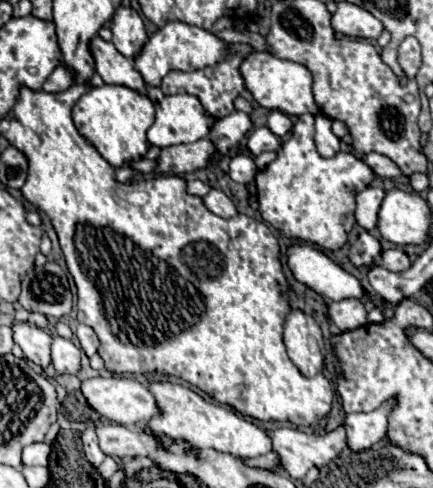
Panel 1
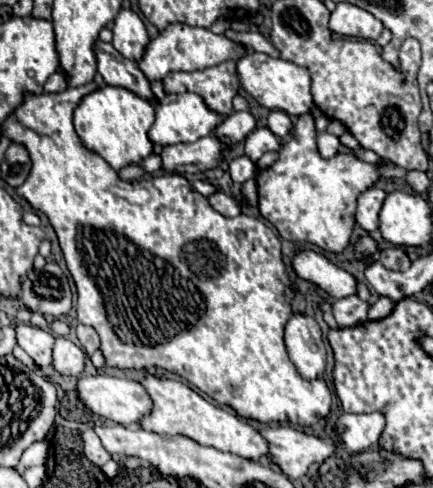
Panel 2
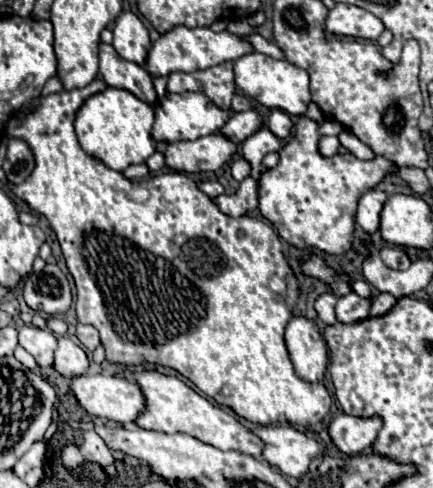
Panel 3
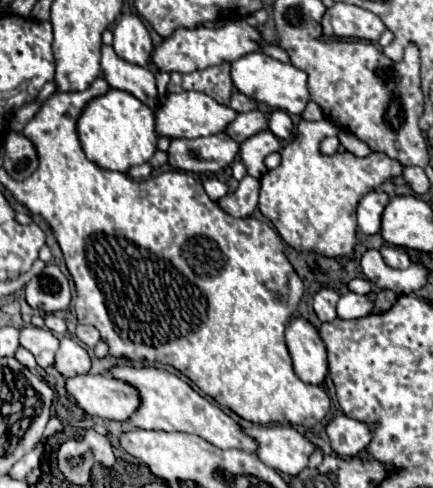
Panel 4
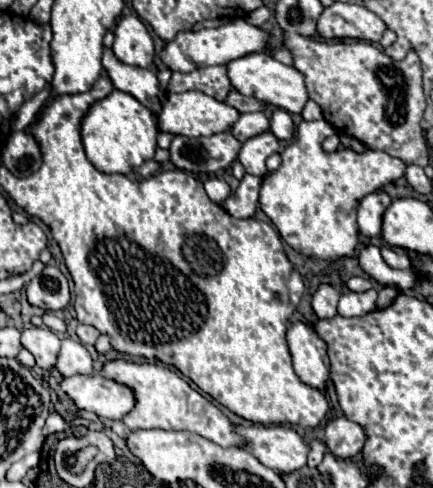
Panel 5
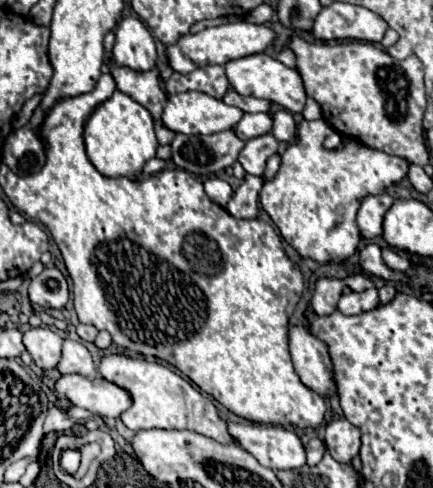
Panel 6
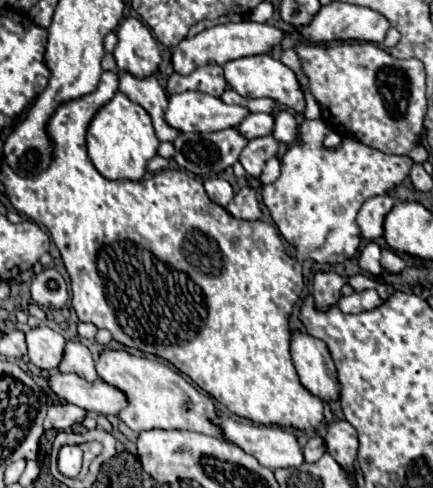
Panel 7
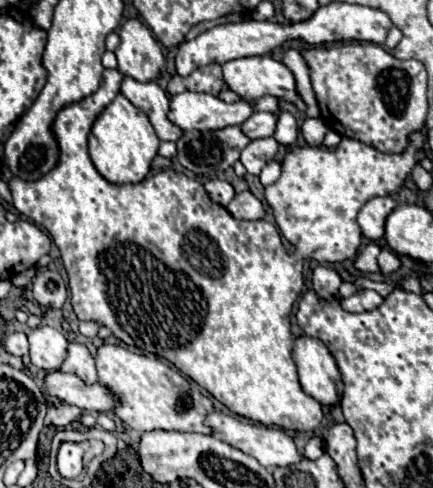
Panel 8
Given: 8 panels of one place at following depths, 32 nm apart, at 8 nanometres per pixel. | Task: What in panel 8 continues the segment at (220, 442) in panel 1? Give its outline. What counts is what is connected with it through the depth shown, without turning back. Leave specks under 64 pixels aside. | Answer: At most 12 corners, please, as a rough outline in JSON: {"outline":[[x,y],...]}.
{"outline":[[102,344],[100,384],[138,432],[212,434],[214,404],[158,358]]}

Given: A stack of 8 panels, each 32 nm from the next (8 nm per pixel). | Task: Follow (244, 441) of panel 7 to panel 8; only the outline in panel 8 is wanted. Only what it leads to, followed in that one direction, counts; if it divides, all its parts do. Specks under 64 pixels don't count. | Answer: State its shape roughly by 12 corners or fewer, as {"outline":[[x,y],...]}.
{"outline":[[214,410],[216,438],[264,468],[302,460],[294,438],[236,414]]}

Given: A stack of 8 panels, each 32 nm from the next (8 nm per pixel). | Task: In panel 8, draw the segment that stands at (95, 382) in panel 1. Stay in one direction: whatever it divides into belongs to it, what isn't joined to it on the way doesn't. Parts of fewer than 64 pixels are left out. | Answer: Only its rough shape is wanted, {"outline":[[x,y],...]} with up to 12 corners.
{"outline":[[52,372],[48,394],[88,412],[112,412],[116,396],[100,382]]}

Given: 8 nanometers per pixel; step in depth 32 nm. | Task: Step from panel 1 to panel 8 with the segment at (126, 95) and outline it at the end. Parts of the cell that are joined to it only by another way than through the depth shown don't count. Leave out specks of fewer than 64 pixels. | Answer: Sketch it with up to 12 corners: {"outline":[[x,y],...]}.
{"outline":[[118,94],[88,152],[114,184],[142,182],[158,154],[148,116]]}

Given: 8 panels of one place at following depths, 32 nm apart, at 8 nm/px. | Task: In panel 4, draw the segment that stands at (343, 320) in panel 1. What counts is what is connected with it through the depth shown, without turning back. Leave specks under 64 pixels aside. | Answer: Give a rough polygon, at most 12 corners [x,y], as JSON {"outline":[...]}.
{"outline":[[342,294],[338,318],[356,320],[372,312],[374,294]]}

